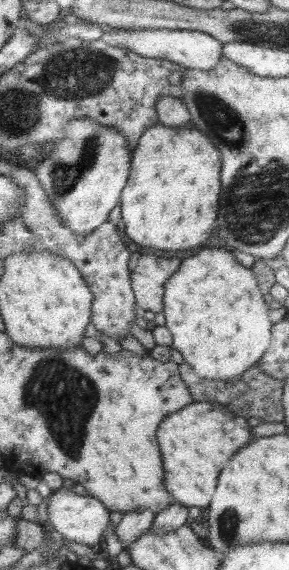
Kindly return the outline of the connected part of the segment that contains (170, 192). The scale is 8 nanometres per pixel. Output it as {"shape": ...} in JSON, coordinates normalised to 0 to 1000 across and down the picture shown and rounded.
{"shape":[[[543,212],[505,223],[450,268],[439,321],[408,356],[426,409],[460,428],[557,440],[689,433],[747,398],[758,289],[758,267],[668,218],[602,225]]]}

